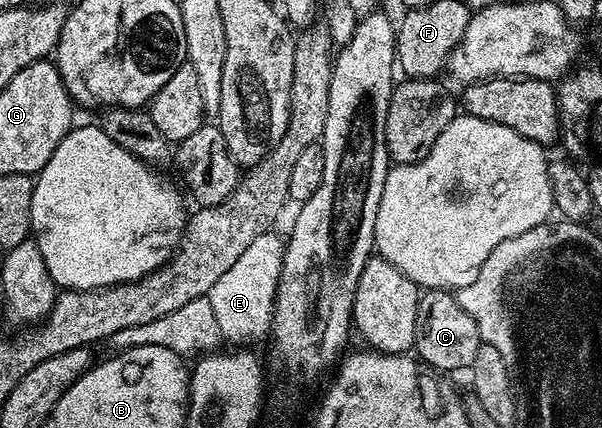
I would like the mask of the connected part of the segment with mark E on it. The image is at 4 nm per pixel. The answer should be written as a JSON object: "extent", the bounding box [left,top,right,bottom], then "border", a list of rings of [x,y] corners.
{"extent":[206,231,285,345],"border":[[[269,231],[256,236],[254,241],[250,243],[250,246],[246,247],[246,251],[238,257],[237,262],[214,283],[214,286],[206,294],[220,326],[223,338],[227,342],[229,340],[234,342],[234,345],[252,343],[248,341],[262,336],[265,338],[271,330],[273,303],[276,301],[277,285],[280,282],[285,246],[283,238],[279,238],[275,233],[274,231]]]}

